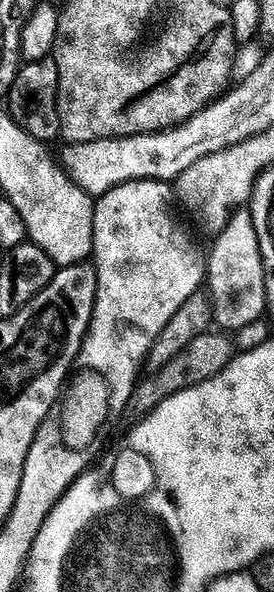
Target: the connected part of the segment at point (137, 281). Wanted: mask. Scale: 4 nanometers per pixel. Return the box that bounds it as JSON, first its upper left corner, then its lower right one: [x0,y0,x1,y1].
[63,182,206,434]

